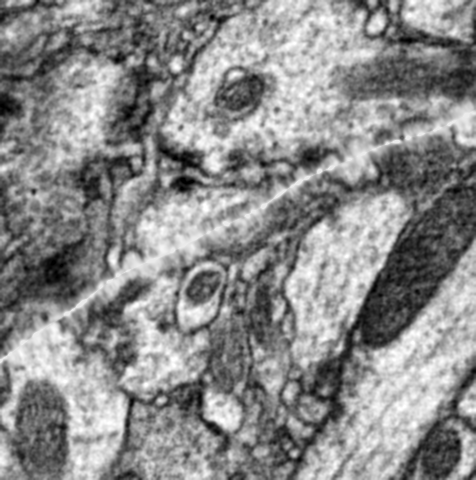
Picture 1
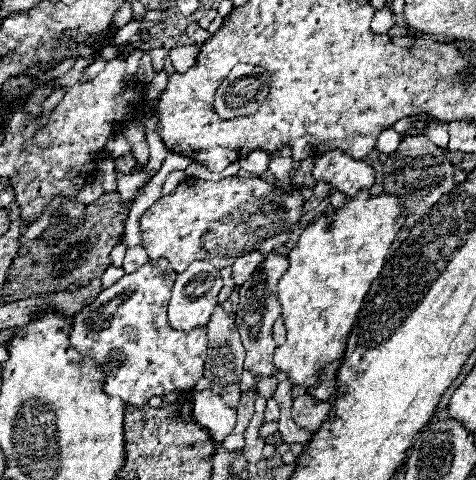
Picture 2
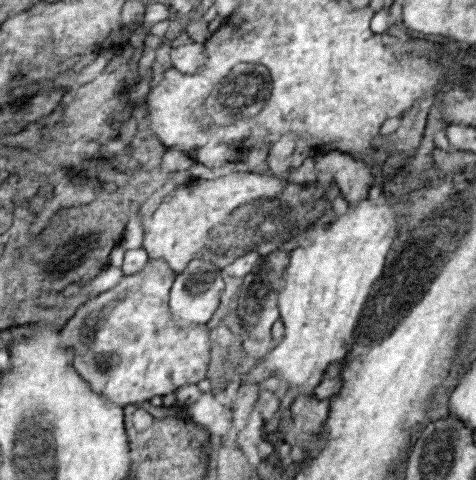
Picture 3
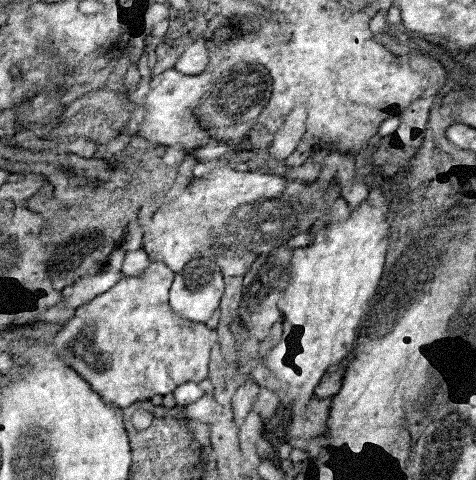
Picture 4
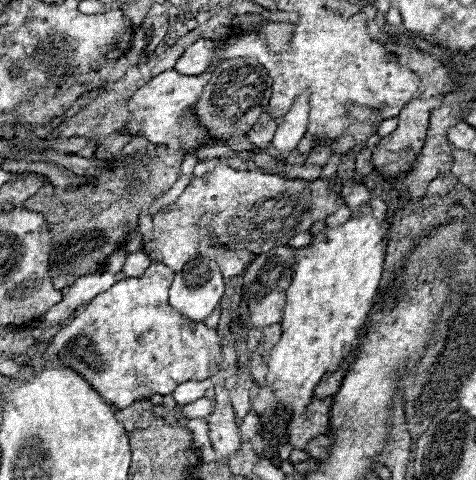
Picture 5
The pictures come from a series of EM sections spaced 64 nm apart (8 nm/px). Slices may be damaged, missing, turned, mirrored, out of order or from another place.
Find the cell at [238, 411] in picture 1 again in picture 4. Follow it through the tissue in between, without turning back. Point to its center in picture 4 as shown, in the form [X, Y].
[206, 410]

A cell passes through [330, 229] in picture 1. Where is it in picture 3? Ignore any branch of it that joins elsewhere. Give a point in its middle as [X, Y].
[328, 281]

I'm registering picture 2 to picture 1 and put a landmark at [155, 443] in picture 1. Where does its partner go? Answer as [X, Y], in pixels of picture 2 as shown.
[149, 446]

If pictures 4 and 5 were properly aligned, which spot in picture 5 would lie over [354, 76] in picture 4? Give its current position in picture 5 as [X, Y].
[354, 76]

